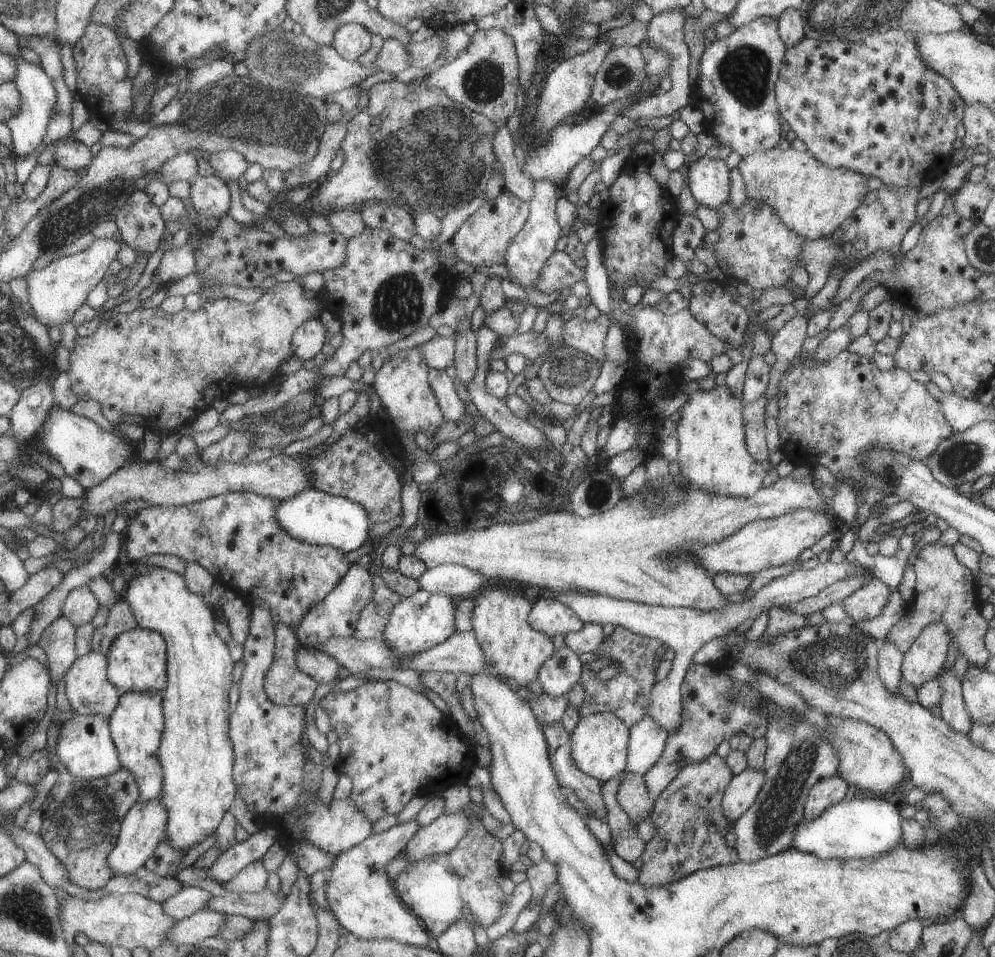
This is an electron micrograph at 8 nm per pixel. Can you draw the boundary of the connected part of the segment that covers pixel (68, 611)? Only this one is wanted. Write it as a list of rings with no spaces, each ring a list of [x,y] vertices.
[[[87,585],[79,586],[69,592],[62,609],[62,616],[69,618],[71,624],[78,628],[85,624],[91,624],[99,607],[101,607],[99,600],[91,592],[91,588]]]

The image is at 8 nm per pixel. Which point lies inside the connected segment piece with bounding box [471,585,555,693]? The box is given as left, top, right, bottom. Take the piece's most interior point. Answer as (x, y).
(513, 649)

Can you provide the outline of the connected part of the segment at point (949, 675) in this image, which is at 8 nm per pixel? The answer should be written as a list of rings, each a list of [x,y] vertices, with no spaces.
[[[952,669],[943,670],[938,680],[942,692],[938,705],[941,709],[940,718],[959,734],[967,736],[972,721],[962,700],[960,680],[954,676]]]

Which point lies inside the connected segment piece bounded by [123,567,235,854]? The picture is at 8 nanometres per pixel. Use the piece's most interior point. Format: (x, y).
(196, 755)

